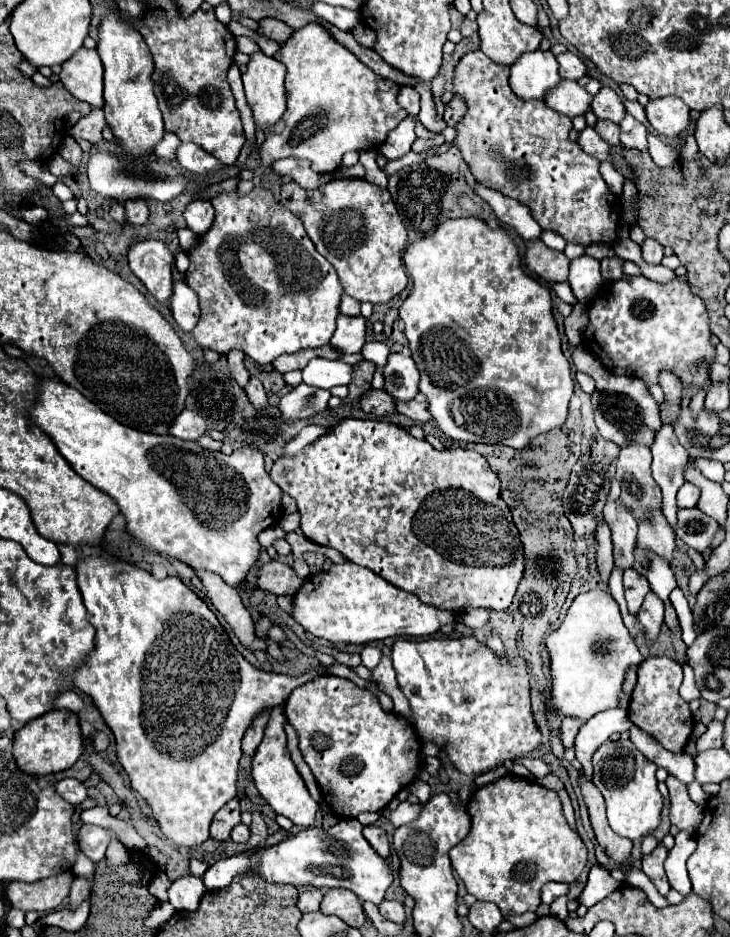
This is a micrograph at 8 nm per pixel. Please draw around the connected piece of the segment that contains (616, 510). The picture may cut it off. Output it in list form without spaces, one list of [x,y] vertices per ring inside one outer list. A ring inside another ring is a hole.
[[[608,500],[604,506],[604,520],[612,530],[614,544],[614,566],[616,568],[632,568],[634,566],[634,542],[638,524],[634,516],[620,504],[620,500]]]

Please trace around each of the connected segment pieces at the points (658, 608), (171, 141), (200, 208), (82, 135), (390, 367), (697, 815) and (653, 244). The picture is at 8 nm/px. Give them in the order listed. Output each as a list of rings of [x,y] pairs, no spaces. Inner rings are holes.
[[[654,592],[646,594],[644,604],[638,610],[638,622],[644,626],[646,642],[656,642],[664,624],[664,602]]]
[[[166,132],[164,138],[158,142],[154,154],[156,154],[158,158],[162,158],[162,160],[172,162],[172,160],[176,160],[176,150],[178,150],[178,146],[180,146],[180,140],[178,140],[172,132]]]
[[[194,200],[184,210],[186,224],[196,234],[206,234],[215,218],[215,210],[207,200]]]
[[[92,110],[88,116],[80,118],[78,124],[70,128],[70,136],[76,140],[88,140],[92,144],[100,142],[100,132],[104,128],[104,112],[102,110]]]
[[[390,354],[384,368],[384,390],[396,400],[414,400],[418,394],[418,368],[410,356]]]
[[[668,774],[666,786],[670,790],[670,822],[676,824],[680,830],[696,832],[702,822],[702,808],[694,804],[688,796],[688,786],[682,784],[678,778]]]
[[[646,238],[644,240],[644,244],[642,244],[642,254],[644,254],[644,260],[648,262],[648,264],[660,264],[660,260],[662,260],[662,246],[656,242],[656,240],[652,240],[652,238]]]

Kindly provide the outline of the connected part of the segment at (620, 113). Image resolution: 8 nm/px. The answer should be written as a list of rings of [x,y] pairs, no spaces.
[[[600,88],[600,92],[594,96],[592,100],[592,112],[600,118],[600,120],[612,120],[612,122],[620,122],[626,114],[626,108],[620,100],[620,96],[612,90],[612,88]]]

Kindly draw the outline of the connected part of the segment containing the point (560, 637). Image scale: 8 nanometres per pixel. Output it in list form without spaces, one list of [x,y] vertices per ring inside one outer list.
[[[588,590],[574,598],[562,626],[546,640],[552,662],[552,698],[560,716],[590,720],[594,714],[616,708],[624,674],[630,664],[644,660],[622,622],[616,600],[606,590]]]

